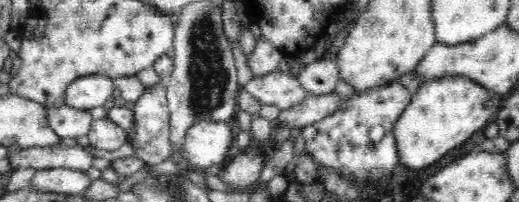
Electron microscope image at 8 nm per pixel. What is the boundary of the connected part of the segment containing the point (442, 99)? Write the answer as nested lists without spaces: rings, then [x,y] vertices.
[[[462,76],[432,79],[424,86],[419,86],[395,124],[399,162],[412,170],[420,170],[440,160],[452,148],[468,141],[476,130],[484,129],[492,114],[500,110],[503,99],[494,91],[481,88]]]

